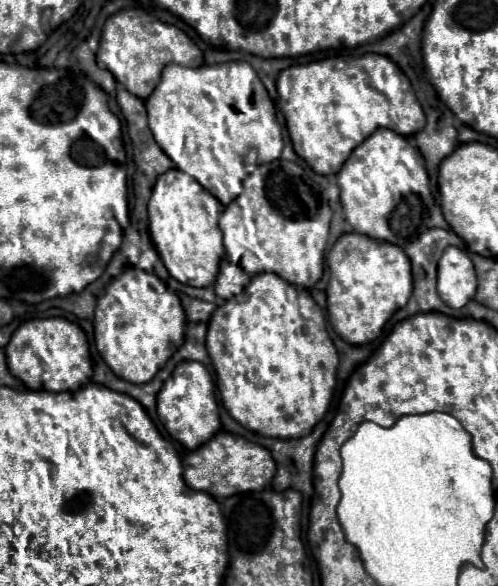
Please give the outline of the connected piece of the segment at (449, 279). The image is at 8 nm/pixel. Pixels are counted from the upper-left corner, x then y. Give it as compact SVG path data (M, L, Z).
M447 247L439 259L439 297L453 309L469 303L477 291L477 275L473 261L459 247Z

